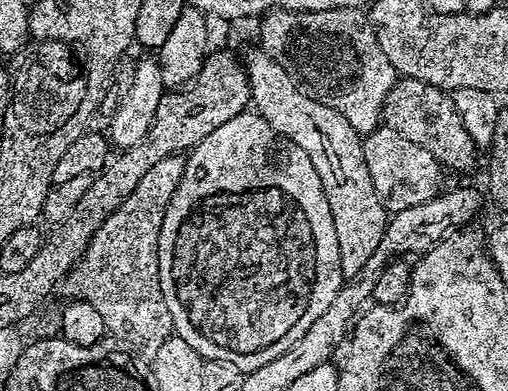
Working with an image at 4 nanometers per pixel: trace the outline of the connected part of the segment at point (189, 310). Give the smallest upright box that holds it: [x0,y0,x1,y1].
[158,110,344,373]

